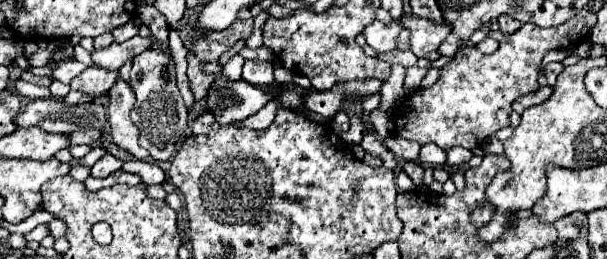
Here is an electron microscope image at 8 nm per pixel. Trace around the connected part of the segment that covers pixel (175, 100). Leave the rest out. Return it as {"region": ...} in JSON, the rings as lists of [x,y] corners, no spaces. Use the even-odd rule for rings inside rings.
{"region":[[[146,49],[138,57],[134,57],[130,85],[136,93],[136,103],[130,119],[140,131],[140,147],[144,147],[154,161],[172,159],[176,153],[176,143],[180,141],[180,137],[184,137],[188,127],[188,111],[176,87],[176,71],[172,57],[158,49]]]}

